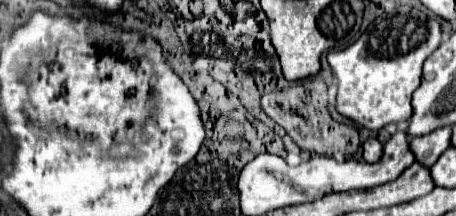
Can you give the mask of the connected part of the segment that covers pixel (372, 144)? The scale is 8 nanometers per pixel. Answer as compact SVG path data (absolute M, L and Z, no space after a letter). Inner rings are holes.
M369 138L363 142L363 160L365 162L377 162L381 158L383 144L377 138Z

